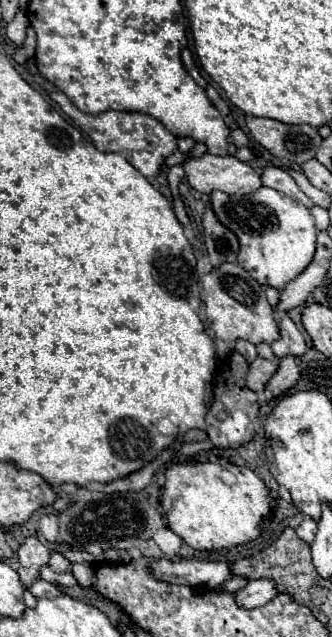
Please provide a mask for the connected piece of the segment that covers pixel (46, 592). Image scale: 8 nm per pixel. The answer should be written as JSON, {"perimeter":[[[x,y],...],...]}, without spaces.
{"perimeter":[[[36,580],[34,584],[30,584],[30,586],[26,586],[28,588],[28,592],[32,592],[38,600],[40,598],[56,598],[56,596],[60,596],[62,592],[58,590],[58,594],[56,594],[56,586],[54,584],[50,584],[50,582],[46,582],[46,580]]]}

